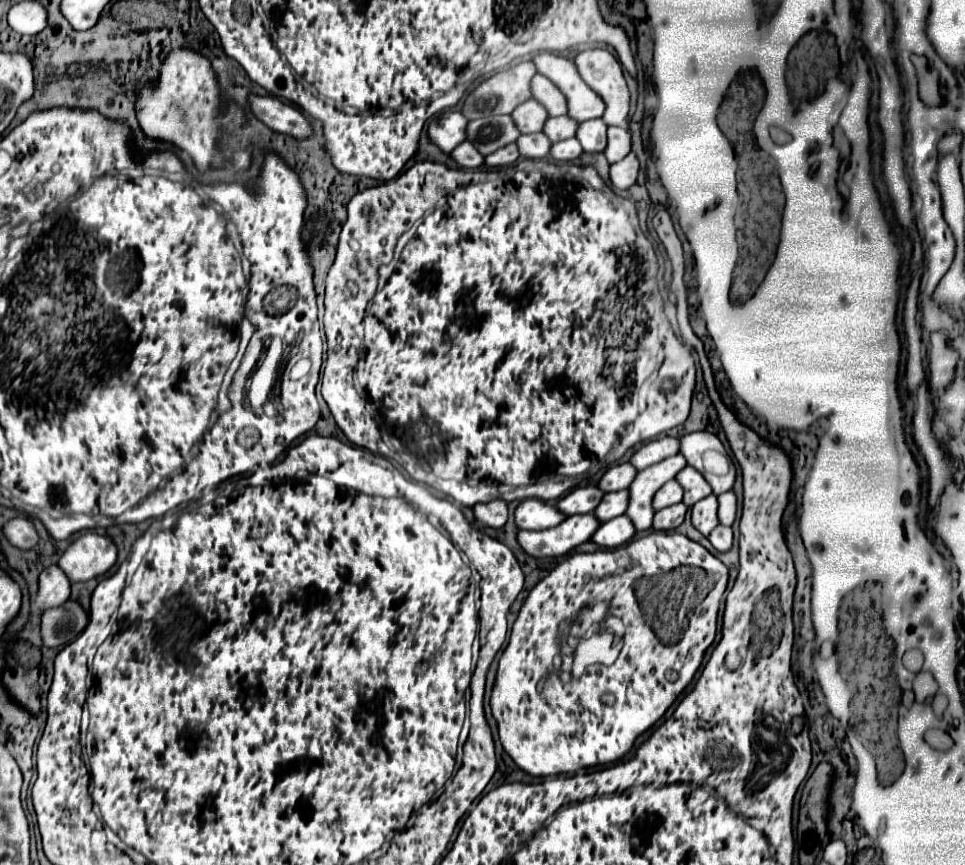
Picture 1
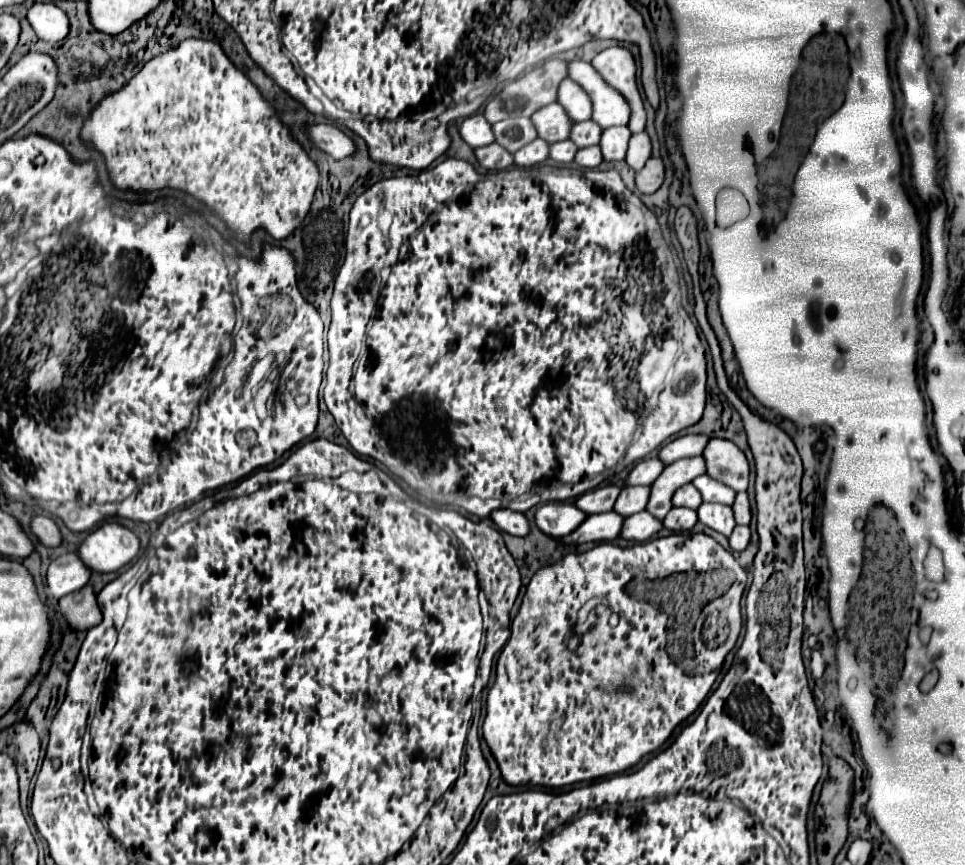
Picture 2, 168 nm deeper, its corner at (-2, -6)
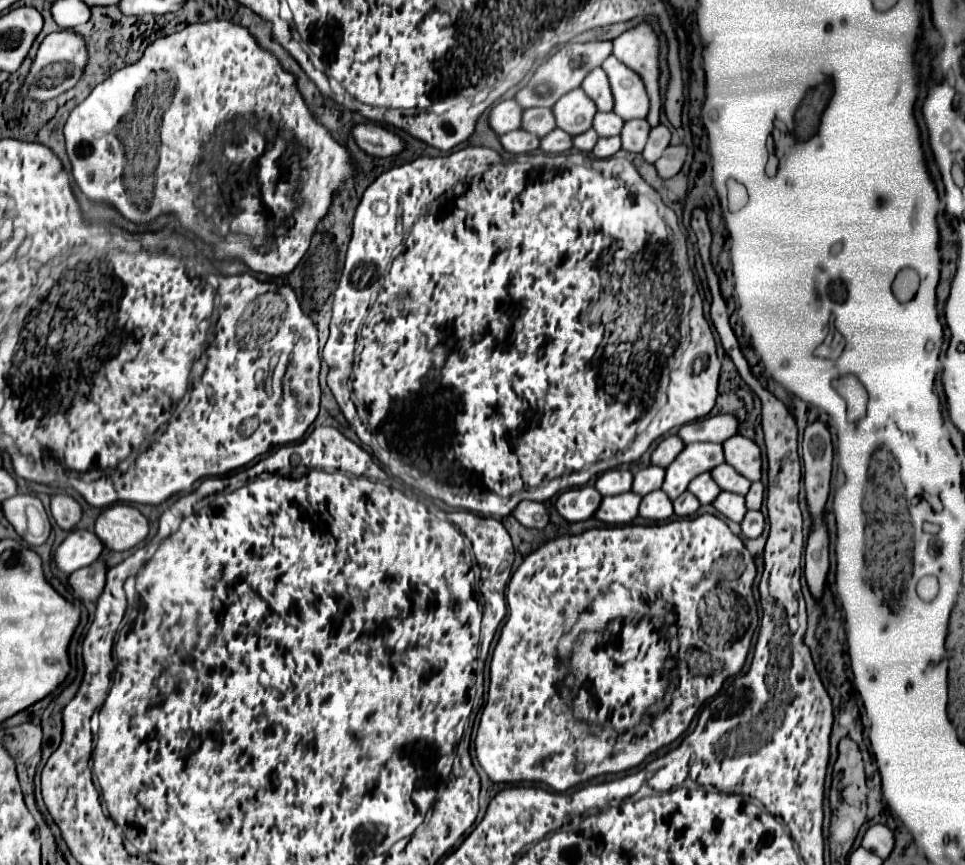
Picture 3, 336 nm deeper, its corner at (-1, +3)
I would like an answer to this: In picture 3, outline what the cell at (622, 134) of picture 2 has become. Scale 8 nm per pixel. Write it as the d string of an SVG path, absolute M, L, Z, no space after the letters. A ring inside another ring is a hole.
M632 119L626 121L624 129L622 129L622 149L630 151L630 153L640 153L642 147L646 145L646 139L650 135L650 123L646 119Z

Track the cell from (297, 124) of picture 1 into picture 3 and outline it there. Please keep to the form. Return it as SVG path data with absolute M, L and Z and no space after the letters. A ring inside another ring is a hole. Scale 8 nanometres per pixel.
M362 123L352 129L352 135L360 149L364 149L370 155L376 157L390 157L390 155L400 155L406 149L406 141L396 135L394 131L376 125L376 123Z

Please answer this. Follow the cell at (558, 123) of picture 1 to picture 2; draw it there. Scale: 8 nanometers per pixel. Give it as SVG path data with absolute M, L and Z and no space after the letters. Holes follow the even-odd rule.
M587 120L587 122L575 122L575 124L571 126L571 136L569 136L569 140L575 142L575 146L585 148L585 146L597 144L601 132L603 132L603 130L601 130L593 120Z

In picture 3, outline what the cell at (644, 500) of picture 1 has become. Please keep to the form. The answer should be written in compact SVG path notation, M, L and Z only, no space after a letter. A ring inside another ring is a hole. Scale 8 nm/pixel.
M690 443L684 451L666 467L666 479L662 489L674 501L680 493L688 489L688 483L714 467L724 463L724 451L718 443Z

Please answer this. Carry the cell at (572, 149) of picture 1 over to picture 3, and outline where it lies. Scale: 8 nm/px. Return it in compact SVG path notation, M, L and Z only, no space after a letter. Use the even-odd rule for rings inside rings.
M600 137L592 153L596 157L612 157L620 149L622 149L622 139L618 139L618 137Z

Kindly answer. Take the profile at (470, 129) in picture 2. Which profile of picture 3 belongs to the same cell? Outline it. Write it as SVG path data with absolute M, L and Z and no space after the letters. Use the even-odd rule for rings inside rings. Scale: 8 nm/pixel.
M514 99L502 101L490 113L490 127L498 135L520 129L522 127L522 111L524 111L524 107L518 107L518 101L514 101Z

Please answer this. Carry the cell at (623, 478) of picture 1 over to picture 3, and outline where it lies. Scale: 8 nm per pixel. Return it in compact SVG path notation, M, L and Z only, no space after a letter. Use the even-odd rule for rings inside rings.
M670 435L652 453L652 463L660 465L660 467L668 467L682 449L684 449L684 443L678 439L678 435Z

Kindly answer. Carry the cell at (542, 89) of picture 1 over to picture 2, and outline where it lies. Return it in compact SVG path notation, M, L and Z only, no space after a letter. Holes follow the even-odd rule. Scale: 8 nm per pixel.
M565 78L559 84L557 104L563 106L567 116L571 116L571 122L581 122L581 120L591 118L591 100L589 100L589 96L583 92L583 88L579 84L575 84L569 78Z

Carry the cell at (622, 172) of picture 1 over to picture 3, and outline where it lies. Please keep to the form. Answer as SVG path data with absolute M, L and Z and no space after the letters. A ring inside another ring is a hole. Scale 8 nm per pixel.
M686 145L668 147L664 151L664 155L654 163L656 169L658 169L658 175L664 177L664 179L670 179L670 177L678 175L682 165L684 165L684 161L686 161L686 155L688 155L688 147Z

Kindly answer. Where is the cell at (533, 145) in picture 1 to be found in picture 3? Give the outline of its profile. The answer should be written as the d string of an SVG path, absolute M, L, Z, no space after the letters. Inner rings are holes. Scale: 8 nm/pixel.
M590 129L590 131L586 131L586 135L576 135L574 137L574 149L590 153L594 149L596 141L598 141L598 133L594 129Z

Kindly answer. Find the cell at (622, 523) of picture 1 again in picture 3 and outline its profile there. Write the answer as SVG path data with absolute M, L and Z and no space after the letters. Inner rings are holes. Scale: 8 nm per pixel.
M658 489L648 493L642 503L640 503L640 517L642 519L650 519L650 521L666 521L674 515L672 509L672 501L668 499L668 495Z

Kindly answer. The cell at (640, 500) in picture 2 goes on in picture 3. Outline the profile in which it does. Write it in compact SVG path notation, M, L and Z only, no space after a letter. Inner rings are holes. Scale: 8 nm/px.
M650 465L646 469L640 469L634 477L632 491L636 491L638 495L648 495L650 491L656 491L662 487L664 475L666 475L666 469L658 467L658 465Z

